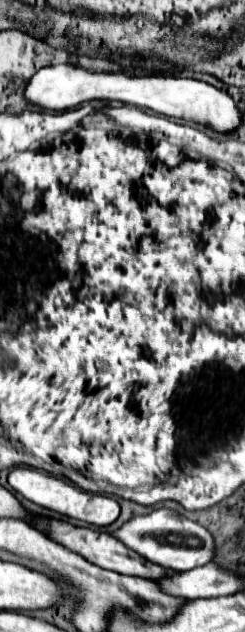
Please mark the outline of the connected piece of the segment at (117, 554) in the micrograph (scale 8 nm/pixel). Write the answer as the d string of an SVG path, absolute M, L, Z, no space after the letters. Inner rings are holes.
M42 517L42 533L46 533L50 539L58 541L60 545L64 545L68 549L74 549L84 559L88 559L94 565L104 567L104 569L112 569L112 571L118 571L118 573L124 573L124 575L138 575L138 577L154 579L154 581L158 581L158 577L162 577L162 573L174 573L174 569L162 569L160 565L154 565L154 563L146 561L144 557L138 557L138 553L134 553L132 549L126 549L126 545L122 545L122 541L118 541L116 537L112 537L108 533L102 533L102 531L74 527L66 521ZM46 529L48 529L48 533L46 533Z

